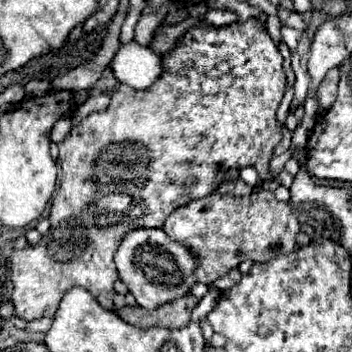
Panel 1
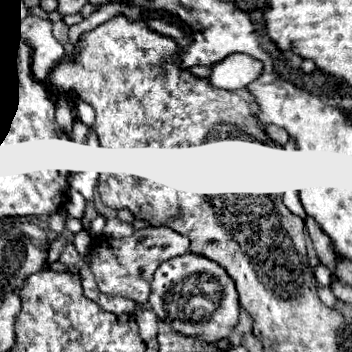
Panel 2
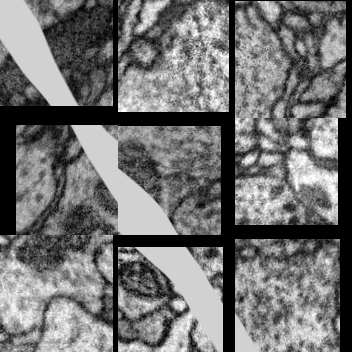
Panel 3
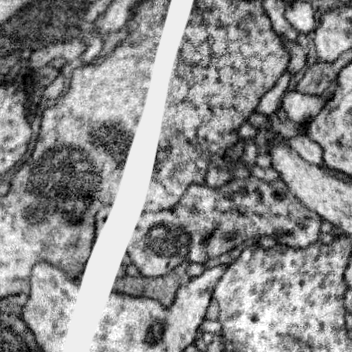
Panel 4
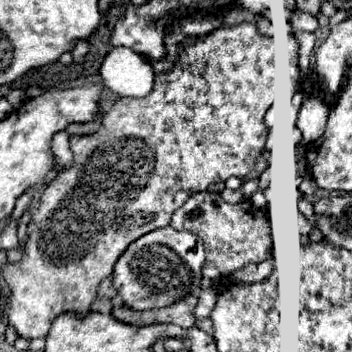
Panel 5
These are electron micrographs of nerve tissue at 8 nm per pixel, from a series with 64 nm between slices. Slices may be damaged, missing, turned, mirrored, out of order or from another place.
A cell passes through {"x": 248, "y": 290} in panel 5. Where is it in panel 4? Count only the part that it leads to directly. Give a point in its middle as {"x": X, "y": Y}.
{"x": 283, "y": 307}

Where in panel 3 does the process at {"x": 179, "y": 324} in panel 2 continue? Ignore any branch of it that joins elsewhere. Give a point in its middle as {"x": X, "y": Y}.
{"x": 132, "y": 283}

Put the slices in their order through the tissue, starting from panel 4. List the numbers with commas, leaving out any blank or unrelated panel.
4, 3, 1, 5, 2

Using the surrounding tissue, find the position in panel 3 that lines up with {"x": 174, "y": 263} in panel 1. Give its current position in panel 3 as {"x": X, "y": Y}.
{"x": 157, "y": 279}

